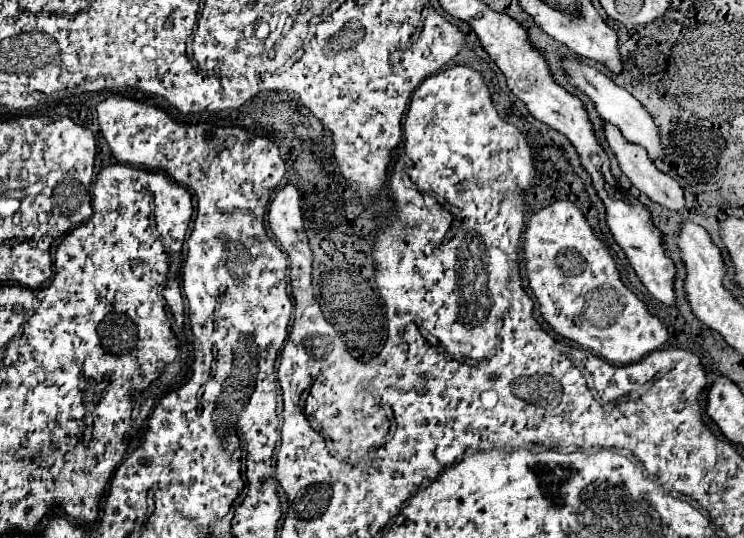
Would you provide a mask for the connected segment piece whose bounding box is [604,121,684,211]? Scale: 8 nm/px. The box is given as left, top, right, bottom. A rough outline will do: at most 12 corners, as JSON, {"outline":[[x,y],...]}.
{"outline":[[604,121],[622,173],[652,201],[678,211],[682,187],[654,167],[644,147]]}

